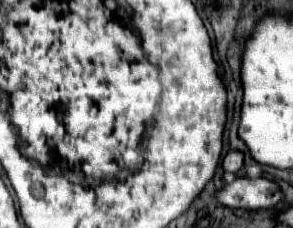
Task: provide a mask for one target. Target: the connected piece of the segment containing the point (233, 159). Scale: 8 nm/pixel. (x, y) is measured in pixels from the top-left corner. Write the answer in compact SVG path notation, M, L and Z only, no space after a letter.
M230 150L226 156L224 156L224 160L222 160L222 170L224 172L238 172L240 170L240 166L242 166L242 152L234 152L234 150Z

